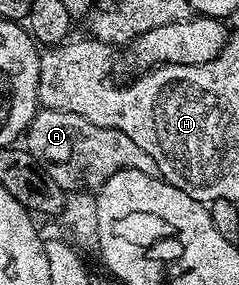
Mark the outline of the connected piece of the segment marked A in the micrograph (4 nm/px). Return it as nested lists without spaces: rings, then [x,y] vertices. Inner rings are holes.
[[[49,107],[37,110],[36,115],[30,121],[28,130],[22,136],[22,143],[32,155],[35,166],[45,173],[61,167],[119,167],[121,171],[125,168],[150,167],[156,171],[154,157],[150,157],[146,149],[138,149],[138,145],[134,145],[134,141],[130,141],[126,133],[118,133],[118,129],[106,129],[94,125],[86,121],[86,117],[78,117],[78,113],[62,113],[58,109]]]

